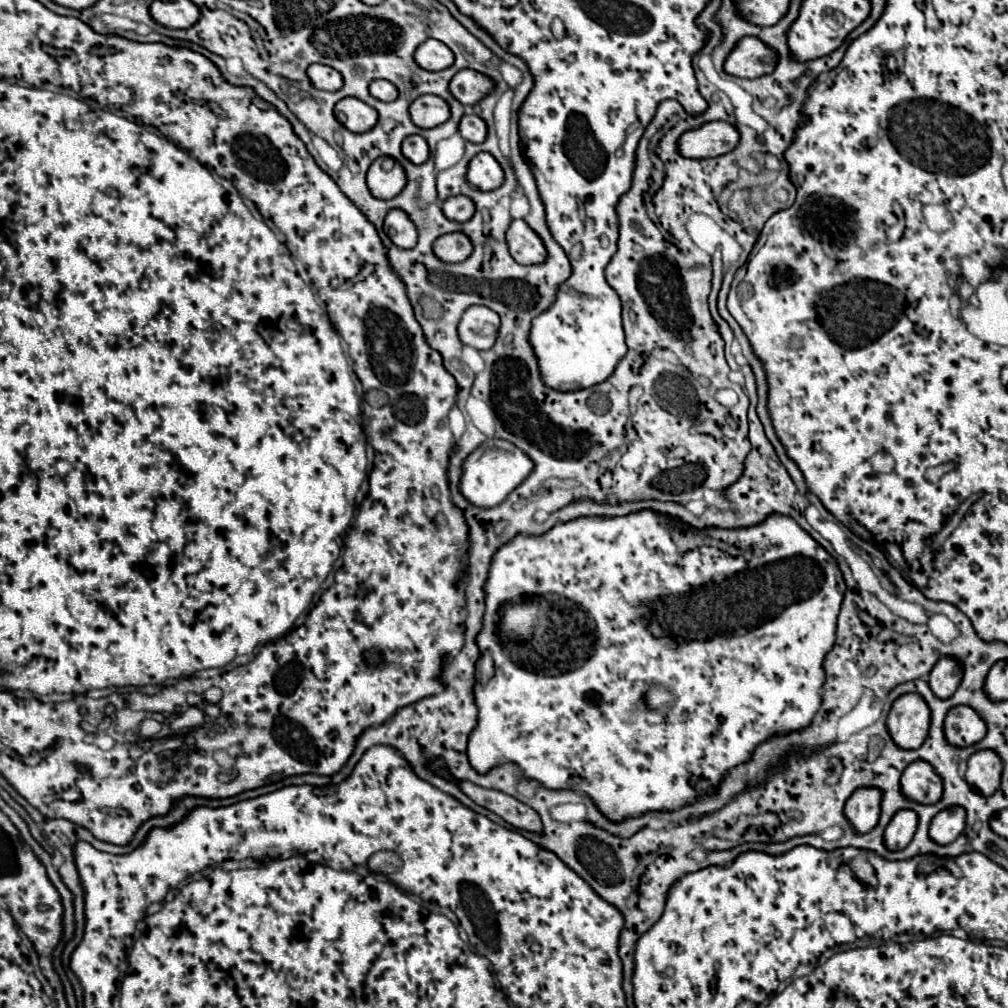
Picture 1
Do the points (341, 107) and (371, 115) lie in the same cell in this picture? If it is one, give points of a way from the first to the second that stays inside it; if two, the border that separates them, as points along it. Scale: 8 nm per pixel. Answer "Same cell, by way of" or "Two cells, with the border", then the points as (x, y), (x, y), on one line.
Same cell, by way of (356, 109)

